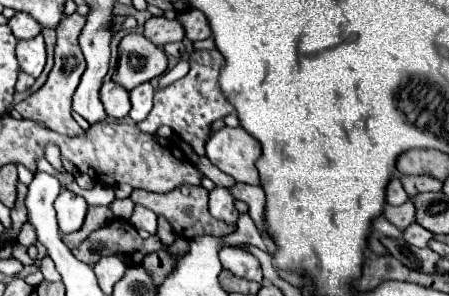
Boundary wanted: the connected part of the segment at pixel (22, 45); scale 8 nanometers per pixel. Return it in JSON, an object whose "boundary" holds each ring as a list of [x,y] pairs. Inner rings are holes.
{"boundary":[[[35,36],[29,40],[19,40],[17,42],[17,60],[23,72],[31,74],[37,78],[45,66],[45,44],[43,36]]]}

